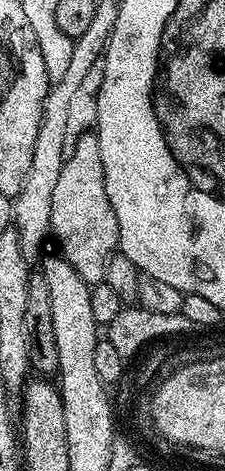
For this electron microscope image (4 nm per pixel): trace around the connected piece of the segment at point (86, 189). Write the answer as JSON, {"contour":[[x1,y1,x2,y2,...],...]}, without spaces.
{"contour":[[97,131,83,133,67,155,52,194,50,230,52,240,58,243,57,251,86,284,93,286,105,281,108,262,119,251,118,227,112,202,108,202,108,190,104,186,104,162,100,162]]}

